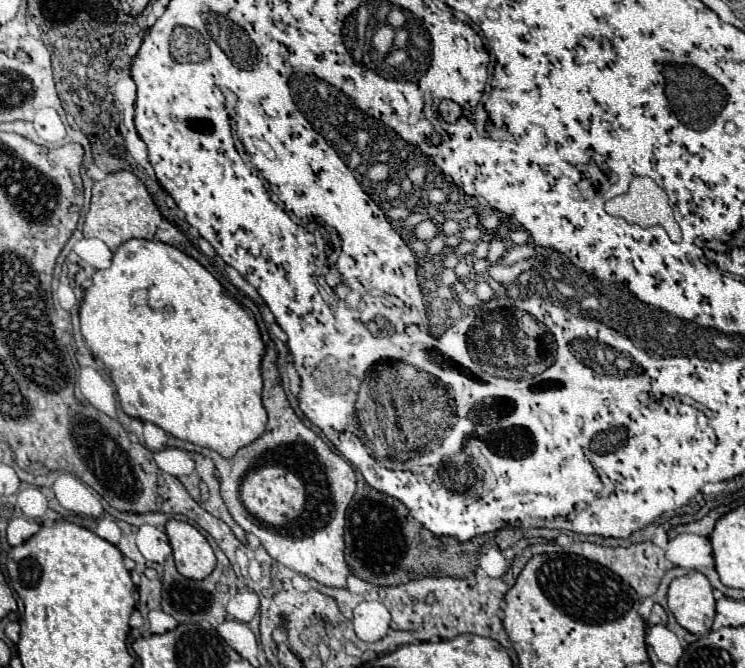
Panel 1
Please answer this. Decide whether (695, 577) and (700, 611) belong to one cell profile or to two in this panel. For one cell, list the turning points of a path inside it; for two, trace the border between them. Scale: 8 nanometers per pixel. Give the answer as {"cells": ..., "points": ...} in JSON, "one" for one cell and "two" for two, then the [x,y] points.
{"cells":"one","points":[[695,594]]}

